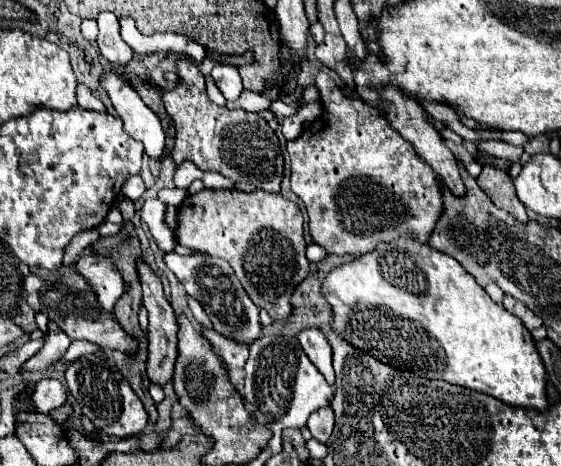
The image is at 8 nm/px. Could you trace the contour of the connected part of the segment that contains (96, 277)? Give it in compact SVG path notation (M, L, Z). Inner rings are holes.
M81 255L77 271L93 285L103 311L113 313L115 301L127 291L127 283L109 255Z

